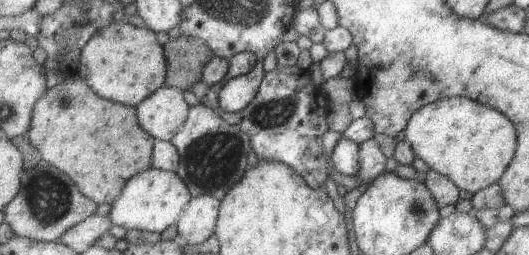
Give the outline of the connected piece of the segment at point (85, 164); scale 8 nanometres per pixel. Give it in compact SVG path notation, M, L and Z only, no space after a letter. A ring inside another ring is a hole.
M72 74L64 82L57 84L35 104L33 123L26 136L41 152L44 162L50 163L65 172L80 187L82 194L91 198L96 204L112 206L122 194L125 184L134 175L153 168L153 152L157 140L138 120L137 107L117 103L101 97L90 88L85 77Z

